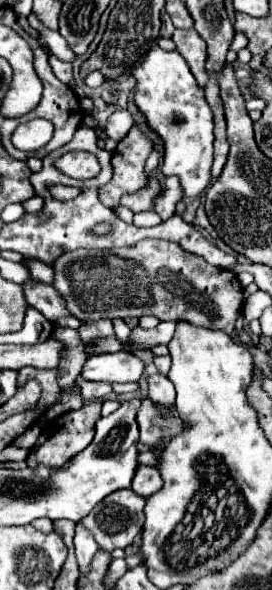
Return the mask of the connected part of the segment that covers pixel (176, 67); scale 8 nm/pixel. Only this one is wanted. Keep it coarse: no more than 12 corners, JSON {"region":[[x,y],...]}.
{"region":[[154,47],[134,105],[184,197],[210,185],[212,109],[186,59]]}

